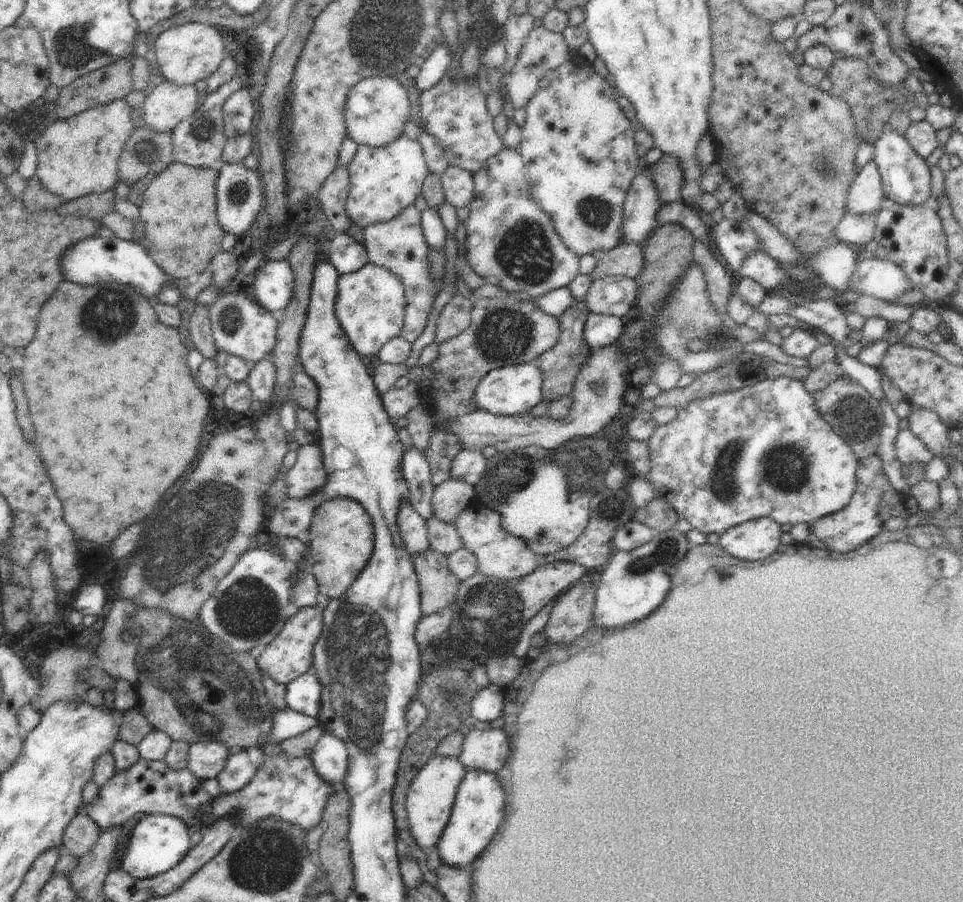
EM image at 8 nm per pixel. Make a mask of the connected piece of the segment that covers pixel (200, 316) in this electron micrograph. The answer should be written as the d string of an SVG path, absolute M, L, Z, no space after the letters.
M196 304L190 317L188 336L193 340L206 359L214 359L217 353L214 337L212 336L211 322L209 321L209 306Z

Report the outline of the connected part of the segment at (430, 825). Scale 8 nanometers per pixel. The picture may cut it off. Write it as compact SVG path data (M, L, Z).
M434 754L420 770L410 786L405 801L410 836L414 838L417 849L426 852L438 845L451 818L458 786L466 776L467 769L454 756L436 756Z

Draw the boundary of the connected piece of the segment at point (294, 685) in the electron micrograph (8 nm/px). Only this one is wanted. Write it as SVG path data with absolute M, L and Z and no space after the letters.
M311 667L303 676L285 686L286 705L296 713L317 718L321 710L323 685Z

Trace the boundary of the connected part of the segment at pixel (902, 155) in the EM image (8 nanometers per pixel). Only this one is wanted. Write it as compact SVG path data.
M888 126L873 147L873 159L881 174L883 191L892 203L922 205L932 196L931 168L912 150L903 136Z

